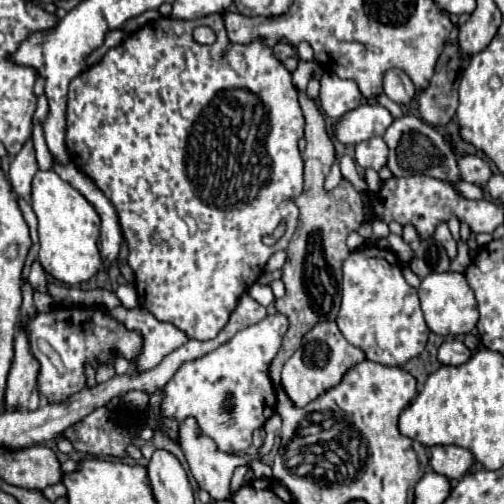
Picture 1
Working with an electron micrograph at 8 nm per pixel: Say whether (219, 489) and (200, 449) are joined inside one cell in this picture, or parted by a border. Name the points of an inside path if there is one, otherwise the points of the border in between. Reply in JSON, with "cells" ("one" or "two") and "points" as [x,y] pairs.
{"cells":"one","points":[[224,471]]}

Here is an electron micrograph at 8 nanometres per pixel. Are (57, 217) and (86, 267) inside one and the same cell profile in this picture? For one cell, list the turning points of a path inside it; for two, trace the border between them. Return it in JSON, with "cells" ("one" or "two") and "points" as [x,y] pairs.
{"cells":"one","points":[[70,231],[78,260]]}

